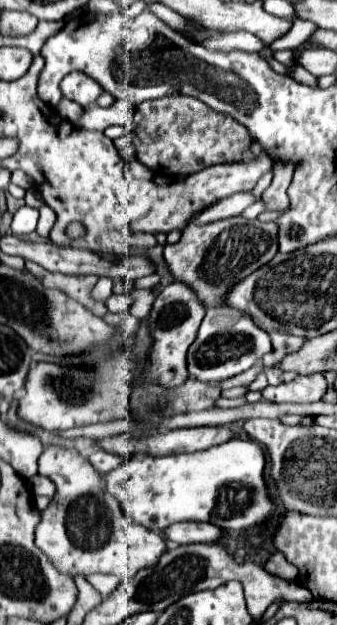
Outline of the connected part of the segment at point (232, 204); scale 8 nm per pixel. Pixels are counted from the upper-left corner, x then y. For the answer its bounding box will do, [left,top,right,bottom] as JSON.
[193,193,255,223]

